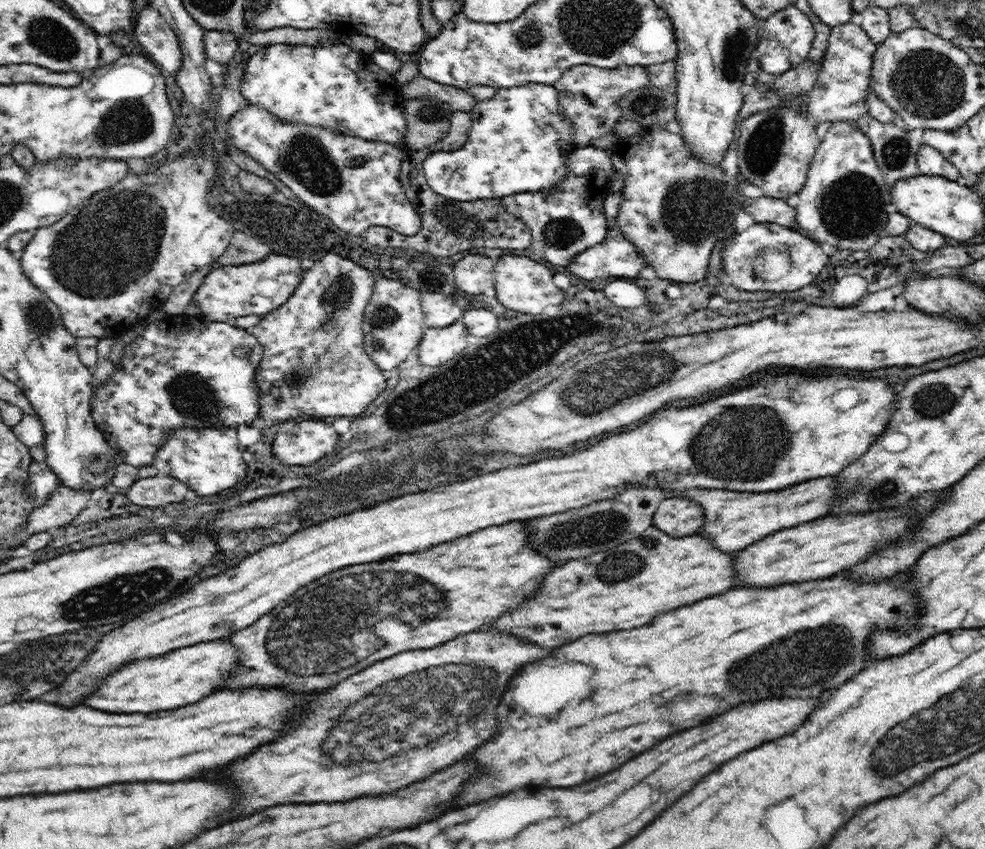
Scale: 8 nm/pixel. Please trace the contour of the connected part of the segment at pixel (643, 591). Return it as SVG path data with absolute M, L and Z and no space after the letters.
M652 525L636 538L631 538L613 549L592 554L590 558L568 560L564 566L546 574L542 590L538 590L538 594L530 602L524 602L512 614L498 618L498 622L484 624L482 630L489 631L490 628L498 633L508 633L512 637L530 640L542 648L554 648L574 642L580 636L592 632L612 632L644 626L652 618L676 610L678 606L692 604L712 594L722 594L736 586L736 582L738 580L734 578L734 556L716 550L706 536L696 534L686 538L674 538Z

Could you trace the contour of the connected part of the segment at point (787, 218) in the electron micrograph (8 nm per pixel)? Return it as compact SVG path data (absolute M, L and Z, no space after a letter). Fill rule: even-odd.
M764 195L759 198L748 197L745 200L743 212L749 213L755 222L775 222L780 226L797 227L796 209L781 198Z

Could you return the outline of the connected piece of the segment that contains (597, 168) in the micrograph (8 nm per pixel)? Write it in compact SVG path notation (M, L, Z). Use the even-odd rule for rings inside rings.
M588 144L577 147L568 156L568 176L550 190L516 193L502 197L506 212L519 218L531 230L531 250L534 257L568 268L577 254L596 246L606 238L607 218L603 211L605 198L610 194L609 175L616 171L611 163L611 149L604 150Z

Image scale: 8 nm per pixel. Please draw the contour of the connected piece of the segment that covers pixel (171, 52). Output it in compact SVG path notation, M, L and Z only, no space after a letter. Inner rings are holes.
M148 5L135 16L133 25L136 38L150 59L176 75L182 66L182 51L166 19Z

